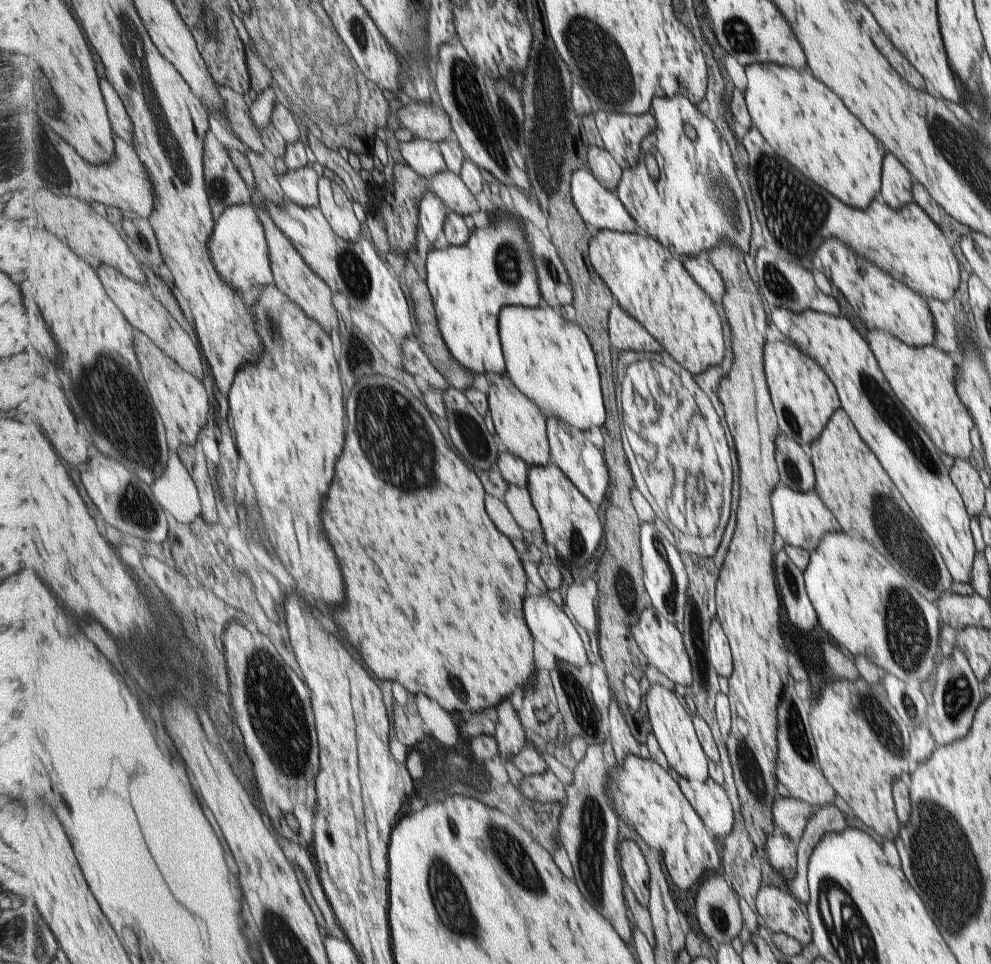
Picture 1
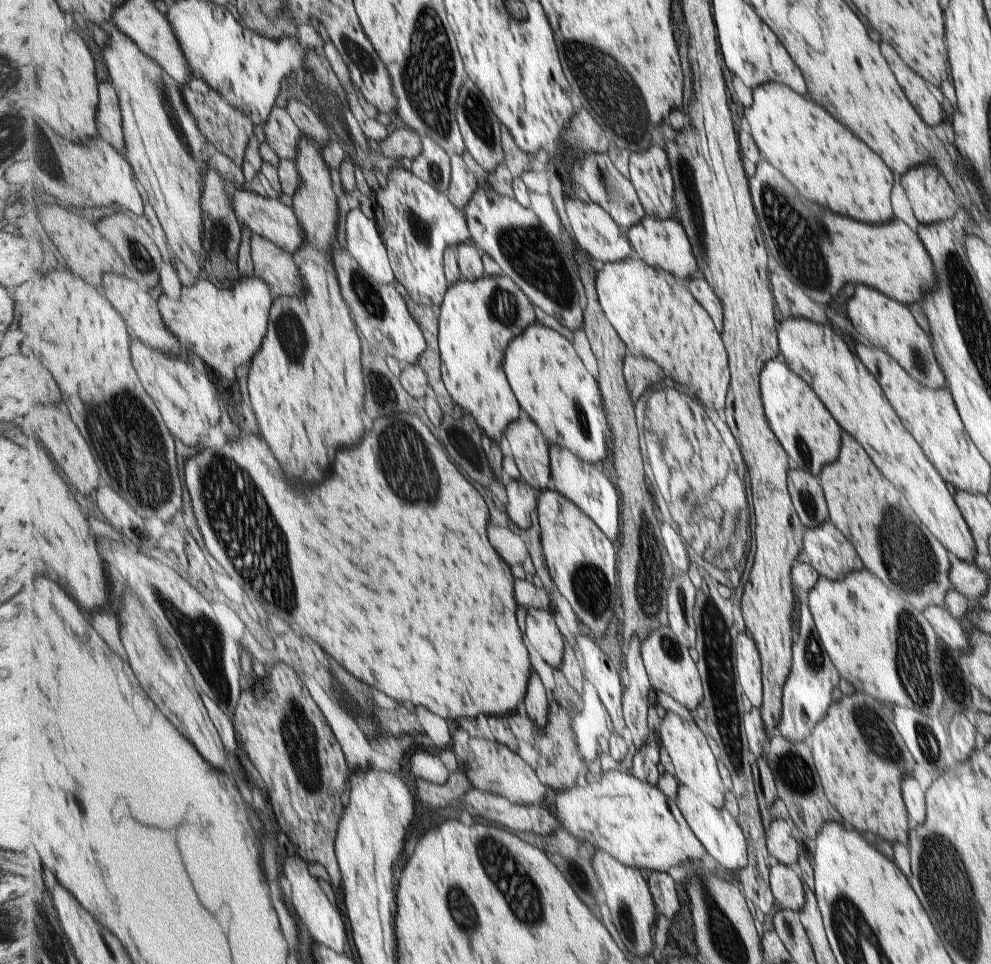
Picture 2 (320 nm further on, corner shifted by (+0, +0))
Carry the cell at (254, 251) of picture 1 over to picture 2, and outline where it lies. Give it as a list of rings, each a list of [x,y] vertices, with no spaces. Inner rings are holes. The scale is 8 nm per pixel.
[[[206,275],[197,278],[198,281],[181,290],[181,300],[172,300],[163,293],[158,300],[161,315],[167,328],[173,330],[173,334],[179,338],[184,353],[191,352],[199,357],[204,365],[212,371],[221,374],[228,382],[237,382],[237,366],[251,363],[253,356],[261,350],[263,340],[269,329],[269,316],[273,307],[274,297],[272,289],[265,278],[261,276],[241,276],[239,282],[233,288],[221,288],[216,286]]]

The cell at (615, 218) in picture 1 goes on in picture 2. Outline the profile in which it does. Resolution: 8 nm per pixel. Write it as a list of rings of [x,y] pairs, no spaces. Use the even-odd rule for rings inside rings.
[[[566,196],[565,211],[572,227],[573,240],[579,244],[593,259],[605,262],[621,262],[636,257],[635,250],[629,241],[628,231],[617,224],[617,220],[601,204],[583,202],[573,196]]]

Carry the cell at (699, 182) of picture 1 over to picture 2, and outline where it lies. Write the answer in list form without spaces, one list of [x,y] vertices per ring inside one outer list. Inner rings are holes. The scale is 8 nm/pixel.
[[[646,214],[645,218],[628,231],[629,241],[638,258],[651,264],[653,268],[663,268],[677,279],[688,280],[696,272],[697,266],[689,243],[689,236],[678,218],[659,220]]]

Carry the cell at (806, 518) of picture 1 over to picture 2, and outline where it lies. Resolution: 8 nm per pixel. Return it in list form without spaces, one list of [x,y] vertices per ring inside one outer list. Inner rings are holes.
[[[829,520],[817,528],[805,528],[801,550],[817,575],[828,580],[841,580],[849,572],[864,568],[850,543]]]

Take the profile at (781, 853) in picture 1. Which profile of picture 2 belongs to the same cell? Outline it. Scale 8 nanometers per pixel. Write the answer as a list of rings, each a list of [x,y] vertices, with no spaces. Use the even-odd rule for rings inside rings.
[[[777,863],[768,866],[768,884],[780,909],[801,911],[804,906],[804,884],[795,867]]]

